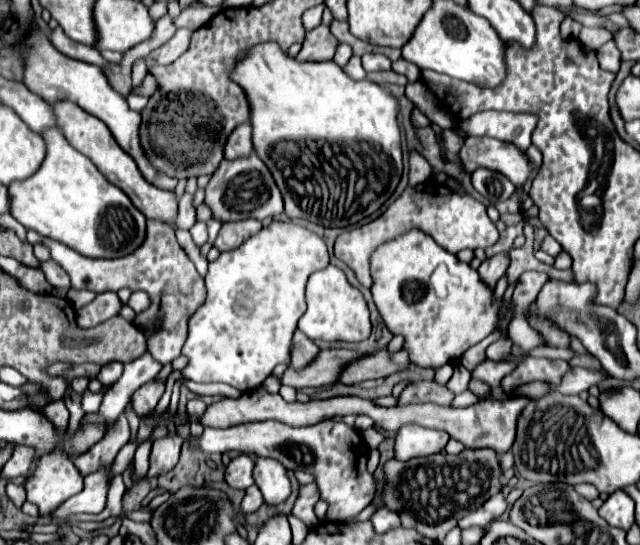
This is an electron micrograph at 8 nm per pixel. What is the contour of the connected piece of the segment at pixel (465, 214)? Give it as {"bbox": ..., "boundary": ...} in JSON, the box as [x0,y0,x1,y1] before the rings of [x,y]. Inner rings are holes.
{"bbox":[334,182,498,288],"boundary":[[[428,182],[418,188],[406,188],[384,214],[380,214],[376,220],[372,220],[366,226],[354,228],[350,232],[342,232],[336,238],[334,254],[340,258],[358,278],[358,282],[366,288],[372,286],[370,270],[368,270],[368,258],[374,248],[384,244],[386,240],[392,240],[410,228],[418,228],[426,234],[430,234],[442,248],[446,248],[452,254],[458,254],[464,248],[488,248],[498,240],[498,230],[490,222],[486,214],[486,206],[472,196],[458,196],[448,186],[442,186],[438,182]]]}

